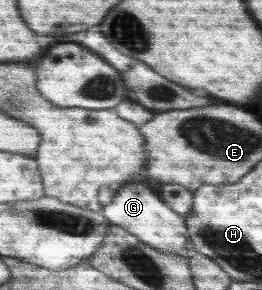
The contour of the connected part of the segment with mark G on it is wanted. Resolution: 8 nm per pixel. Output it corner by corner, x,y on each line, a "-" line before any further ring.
134,182
118,187
112,200
101,206
101,213
112,225
121,226
157,251
180,255
189,248
184,217
174,212
147,184

